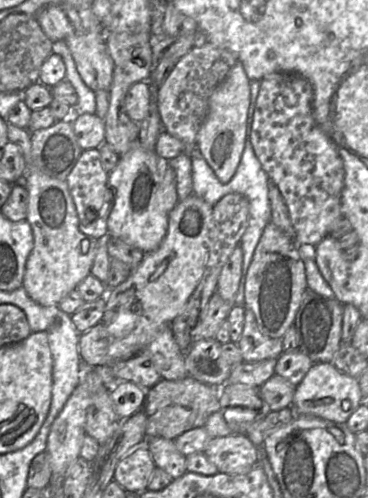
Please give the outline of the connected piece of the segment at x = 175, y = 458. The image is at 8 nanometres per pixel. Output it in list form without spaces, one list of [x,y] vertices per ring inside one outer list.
[[[147,438],[147,447],[156,467],[163,469],[172,479],[177,479],[187,472],[186,456],[177,449],[174,440]]]

